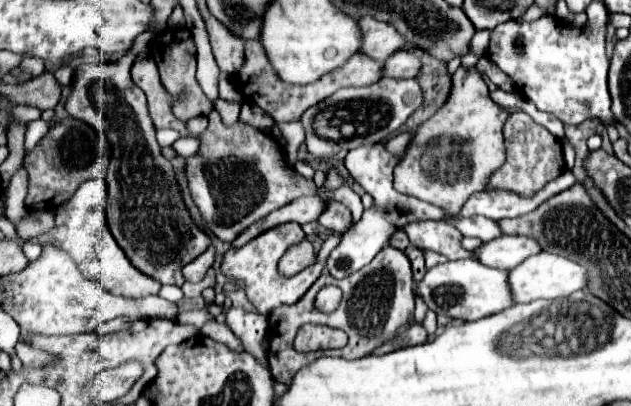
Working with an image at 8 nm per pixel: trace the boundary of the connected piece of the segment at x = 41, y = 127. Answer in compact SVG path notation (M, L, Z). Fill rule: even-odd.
M42 119L38 121L32 121L28 123L28 129L26 129L26 141L24 141L24 151L28 153L30 149L34 149L34 145L44 137L44 133L50 129L50 125Z

